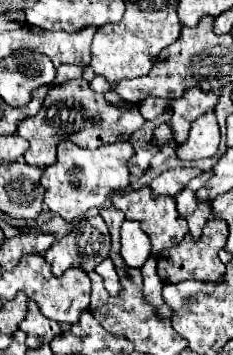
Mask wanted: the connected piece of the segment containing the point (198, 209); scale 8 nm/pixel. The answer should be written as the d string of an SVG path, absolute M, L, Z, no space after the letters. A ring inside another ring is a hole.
M201 175L199 179L193 179L181 193L175 195L177 201L177 209L181 213L181 217L189 223L189 233L193 235L193 239L201 237L205 223L211 219L211 203L209 201L199 201L195 197L195 191L199 187L205 185L207 175Z

